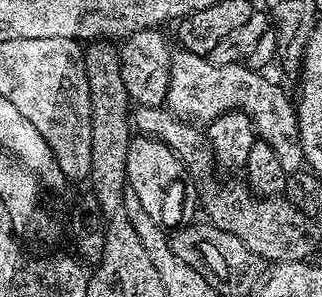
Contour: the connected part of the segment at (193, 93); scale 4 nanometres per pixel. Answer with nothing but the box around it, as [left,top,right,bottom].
[166,47,305,173]

